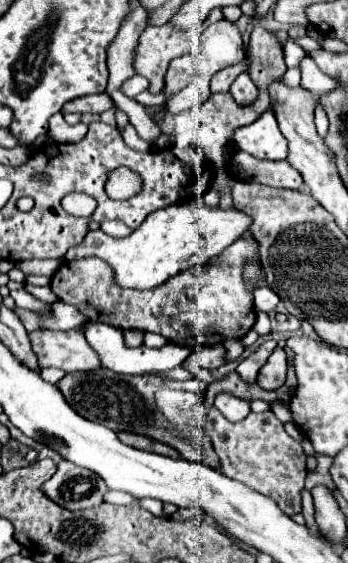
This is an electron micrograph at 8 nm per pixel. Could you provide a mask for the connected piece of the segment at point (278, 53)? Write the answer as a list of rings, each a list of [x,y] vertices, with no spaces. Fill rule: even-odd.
[[[255,27],[251,33],[251,45],[247,47],[247,61],[247,73],[259,87],[259,99],[269,101],[267,83],[283,77],[287,71],[279,41],[269,31],[263,31],[263,27]]]

